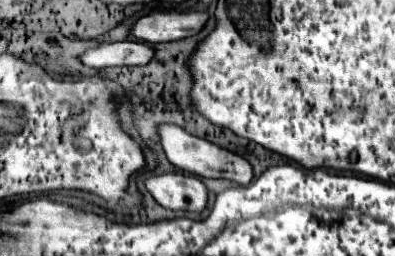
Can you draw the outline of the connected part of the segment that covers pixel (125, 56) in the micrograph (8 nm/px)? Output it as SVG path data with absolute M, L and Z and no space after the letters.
M121 41L121 43L103 43L87 49L79 55L79 61L93 69L117 67L117 65L145 65L153 57L153 49L141 41Z

